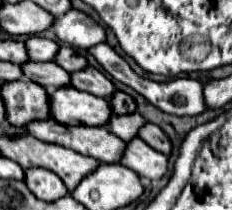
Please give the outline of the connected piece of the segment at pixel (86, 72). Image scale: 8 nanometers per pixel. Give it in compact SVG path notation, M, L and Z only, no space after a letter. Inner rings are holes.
M85 67L81 71L71 73L71 85L79 91L87 91L97 97L111 97L115 91L113 83L93 67Z

